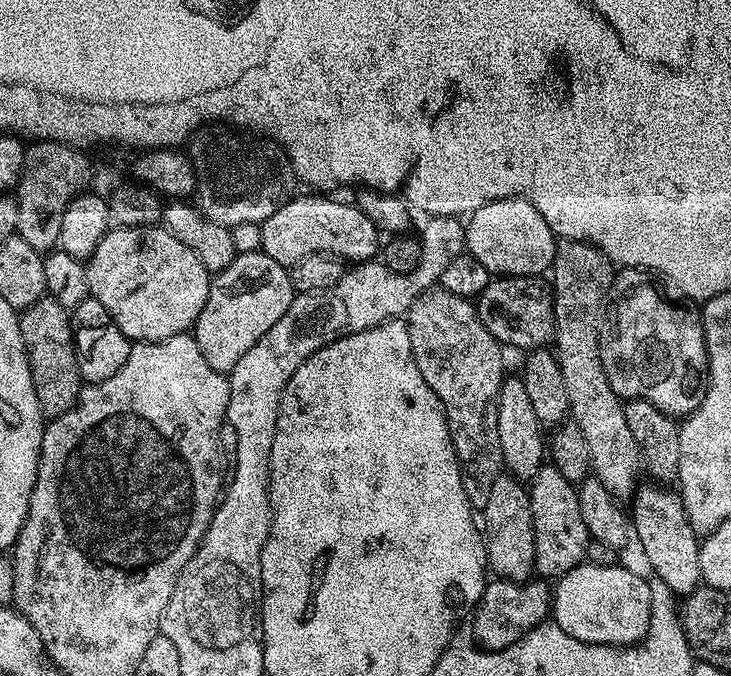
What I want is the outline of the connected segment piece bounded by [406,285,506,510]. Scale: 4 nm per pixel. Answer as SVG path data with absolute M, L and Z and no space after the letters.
M432 285L410 306L406 313L406 323L410 334L410 346L416 359L422 378L426 378L426 386L434 390L434 394L444 407L444 417L448 420L448 429L452 435L452 445L460 463L462 486L466 490L466 498L473 509L483 510L486 502L490 502L490 489L502 475L504 459L502 446L498 442L498 398L500 388L506 379L504 372L504 356L500 341L482 326L476 305L472 300L462 298L458 294L450 294L440 285Z

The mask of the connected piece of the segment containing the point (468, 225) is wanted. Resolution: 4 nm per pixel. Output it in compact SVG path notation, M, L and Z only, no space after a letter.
M495 200L471 213L464 224L467 255L478 258L478 262L482 262L482 266L486 266L486 270L497 277L539 277L547 273L552 267L557 243L558 237L550 230L546 218L538 214L529 200Z

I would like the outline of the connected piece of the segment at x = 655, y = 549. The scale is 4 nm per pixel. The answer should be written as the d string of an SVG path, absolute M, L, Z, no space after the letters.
M656 482L649 483L641 483L630 501L630 523L634 540L637 545L640 543L649 566L657 570L654 572L655 579L666 582L673 594L683 598L702 584L698 566L700 540L690 526L679 495L673 489L671 492L668 486L661 486Z

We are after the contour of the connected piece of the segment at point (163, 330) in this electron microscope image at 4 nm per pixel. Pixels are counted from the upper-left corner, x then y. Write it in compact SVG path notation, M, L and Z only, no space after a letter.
M112 226L86 261L86 282L91 299L102 302L102 306L110 310L110 318L118 330L122 330L122 334L126 334L130 341L143 342L174 338L195 325L198 314L202 314L202 306L206 306L208 301L210 273L206 266L202 266L202 262L198 262L198 254L194 254L190 246L182 246L182 242L178 242L178 238L174 238L174 234L163 226Z

